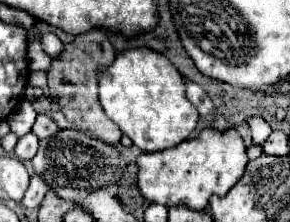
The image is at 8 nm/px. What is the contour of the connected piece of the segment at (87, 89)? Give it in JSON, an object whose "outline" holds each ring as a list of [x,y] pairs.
{"outline":[[[94,27],[86,33],[80,33],[74,37],[74,41],[64,43],[64,49],[60,55],[52,57],[52,63],[48,69],[48,89],[50,89],[52,101],[60,107],[60,111],[72,125],[76,125],[86,135],[118,145],[122,131],[114,121],[106,117],[96,91],[96,69],[98,65],[100,67],[108,65],[112,59],[114,59],[114,47],[102,29]]]}

